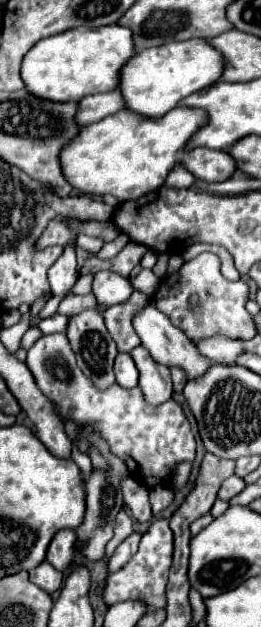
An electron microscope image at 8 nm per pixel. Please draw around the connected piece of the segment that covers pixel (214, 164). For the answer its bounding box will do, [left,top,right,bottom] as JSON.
[181,147,235,181]

